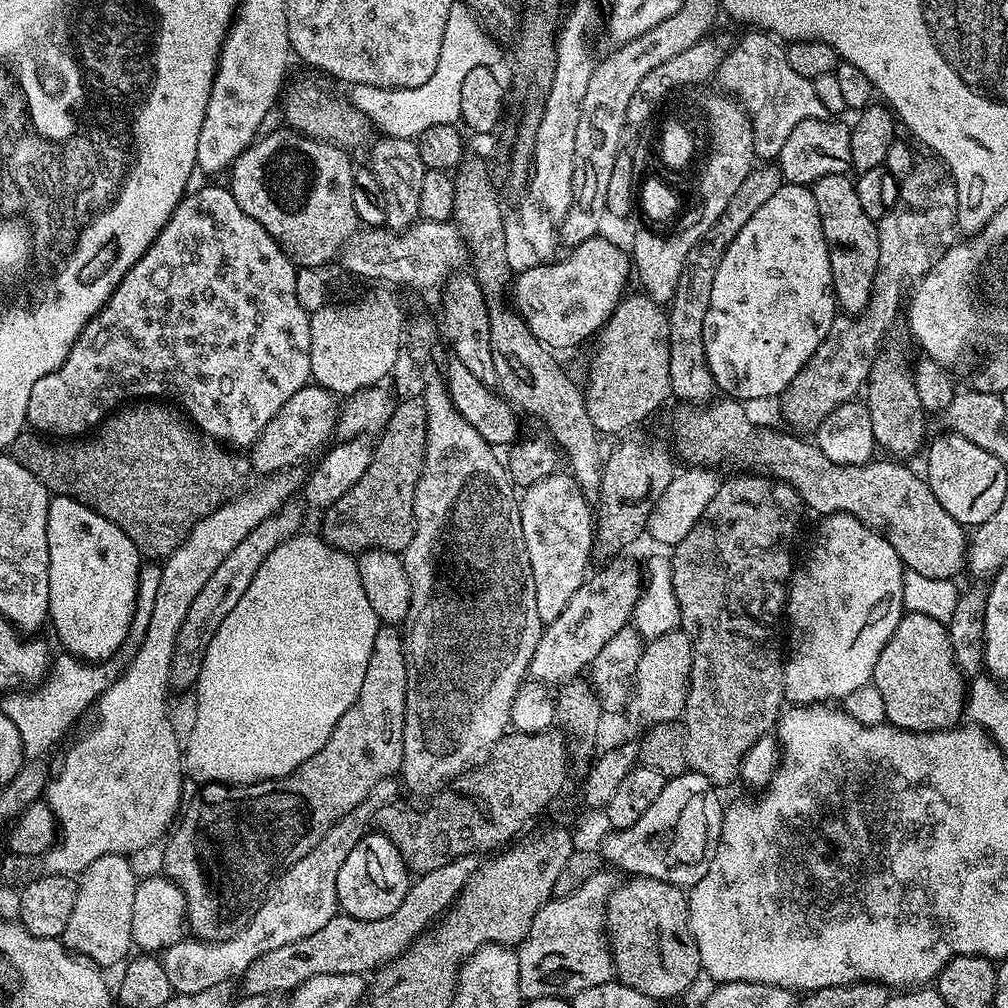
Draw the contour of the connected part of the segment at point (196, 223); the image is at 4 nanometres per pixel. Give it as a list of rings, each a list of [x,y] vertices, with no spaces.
[[[227,187],[189,191],[180,199],[174,214],[170,214],[166,226],[158,234],[158,238],[154,238],[146,254],[142,254],[142,258],[134,262],[132,269],[112,291],[112,297],[80,331],[79,338],[72,343],[72,348],[68,352],[68,357],[62,362],[62,366],[38,378],[38,382],[34,382],[34,390],[30,390],[27,423],[37,433],[48,438],[76,438],[87,433],[93,426],[99,425],[100,421],[117,405],[129,398],[167,398],[169,401],[177,400],[172,402],[187,413],[193,425],[221,445],[231,446],[236,450],[251,449],[262,434],[266,422],[270,422],[270,418],[274,418],[274,414],[278,414],[278,410],[282,410],[288,399],[309,383],[311,377],[308,353],[311,342],[310,313],[302,310],[302,306],[298,306],[298,294],[294,294],[296,270],[297,265],[293,264],[285,252],[276,245],[274,238],[266,234],[261,224],[254,222],[254,218],[250,218],[250,214],[246,214],[246,210],[238,206],[238,202]]]

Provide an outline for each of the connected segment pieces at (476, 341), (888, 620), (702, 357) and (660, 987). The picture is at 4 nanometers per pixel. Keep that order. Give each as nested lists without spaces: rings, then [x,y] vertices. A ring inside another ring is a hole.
[[[461,270],[456,275],[451,276],[442,286],[444,292],[444,328],[442,324],[442,336],[448,339],[448,344],[452,347],[451,355],[478,382],[482,382],[487,388],[495,389],[496,371],[494,370],[494,350],[490,346],[490,318],[488,317],[489,301],[484,298],[484,291],[480,288],[475,275]]]
[[[835,512],[819,521],[820,529],[816,532],[816,553],[793,571],[792,579],[786,588],[786,620],[792,623],[792,633],[786,636],[786,659],[784,662],[784,699],[792,706],[815,706],[825,702],[840,702],[843,696],[852,696],[859,688],[872,684],[874,666],[878,662],[878,654],[882,654],[882,646],[894,634],[902,613],[905,611],[902,598],[905,566],[898,558],[894,546],[886,542],[886,538],[872,528],[867,528],[858,518],[845,512]]]
[[[765,166],[760,170],[752,170],[730,198],[729,205],[718,220],[706,230],[705,236],[686,256],[685,266],[678,277],[677,289],[666,308],[670,326],[670,386],[672,396],[680,399],[680,402],[700,406],[711,401],[712,392],[717,391],[710,366],[706,362],[706,342],[702,342],[702,326],[706,322],[706,310],[710,310],[710,290],[714,290],[714,278],[718,275],[718,266],[722,266],[722,258],[730,242],[738,238],[742,226],[746,226],[746,222],[754,218],[754,213],[767,200],[774,198],[774,194],[778,194],[781,183],[779,167]]]
[[[632,876],[625,879],[610,894],[606,905],[605,927],[609,947],[612,949],[612,967],[619,983],[638,990],[654,1002],[683,997],[690,982],[702,971],[698,946],[688,925],[688,897],[679,884],[667,884],[649,876]]]

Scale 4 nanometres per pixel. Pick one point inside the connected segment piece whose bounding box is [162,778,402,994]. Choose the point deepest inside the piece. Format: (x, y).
(306, 897)

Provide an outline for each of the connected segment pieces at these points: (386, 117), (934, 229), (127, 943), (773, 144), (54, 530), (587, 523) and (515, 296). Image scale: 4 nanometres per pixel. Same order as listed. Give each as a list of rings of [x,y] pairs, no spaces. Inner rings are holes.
[[[449,7],[446,20],[446,34],[442,34],[442,54],[434,74],[427,82],[413,88],[379,88],[354,84],[350,88],[350,99],[354,107],[366,114],[377,133],[416,140],[422,130],[430,126],[456,124],[460,120],[462,106],[462,82],[470,70],[492,68],[500,60],[501,41],[495,39],[491,32],[481,24],[476,13],[469,7]]]
[[[917,159],[914,170],[899,181],[900,193],[894,206],[878,221],[878,270],[868,308],[859,316],[837,315],[822,346],[814,350],[808,365],[779,397],[780,412],[793,429],[815,429],[839,404],[853,403],[859,392],[861,395],[871,368],[881,355],[880,347],[896,315],[901,315],[910,285],[926,275],[938,258],[957,243],[958,194],[952,175],[939,159],[928,159],[932,160]]]
[[[106,854],[90,862],[90,866],[79,877],[76,886],[78,898],[74,898],[74,911],[70,913],[70,922],[66,922],[66,930],[62,937],[62,943],[69,952],[90,958],[95,964],[101,966],[116,963],[119,965],[134,948],[130,918],[134,914],[134,890],[138,883],[138,875],[136,876],[128,860],[131,859],[124,854]]]
[[[759,30],[749,33],[749,36],[733,43],[726,54],[720,76],[726,85],[741,94],[748,108],[751,108],[749,118],[760,134],[758,150],[765,161],[772,162],[779,157],[786,138],[790,138],[790,130],[794,130],[798,122],[826,120],[830,114],[826,106],[822,106],[818,94],[814,94],[812,82],[802,78],[802,74],[798,74],[790,67],[790,62],[786,62],[785,45],[769,33]]]
[[[53,495],[48,501],[46,538],[50,550],[50,602],[48,620],[65,653],[87,662],[109,660],[125,647],[132,615],[136,612],[136,591],[140,588],[140,551],[114,522],[102,518],[82,502],[69,496]]]
[[[568,472],[534,482],[519,497],[522,534],[526,538],[526,554],[530,554],[536,601],[541,625],[547,626],[562,614],[570,599],[586,579],[588,558],[594,550],[594,512],[582,494],[577,480]]]
[[[595,236],[571,249],[565,260],[536,262],[533,268],[515,273],[510,284],[514,310],[545,348],[572,348],[583,340],[591,341],[620,305],[633,261],[625,249],[624,253],[614,241],[604,239]]]

